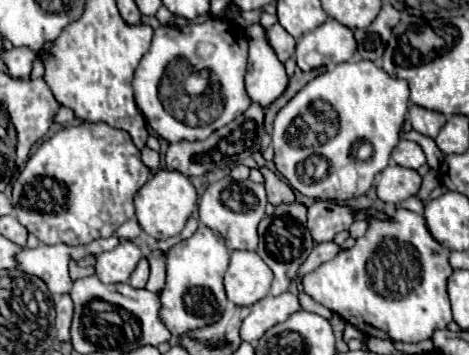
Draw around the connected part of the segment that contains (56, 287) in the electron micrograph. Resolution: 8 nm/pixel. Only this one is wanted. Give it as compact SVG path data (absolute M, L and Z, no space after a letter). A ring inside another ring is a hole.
M108 236L108 238L94 240L86 246L66 246L66 244L46 246L42 244L34 250L22 248L16 254L16 262L18 262L18 268L24 270L26 274L32 274L44 280L44 284L48 286L52 294L68 294L72 288L72 280L68 276L68 262L84 258L86 254L100 254L104 250L112 250L118 246L118 242L120 240L116 236Z

